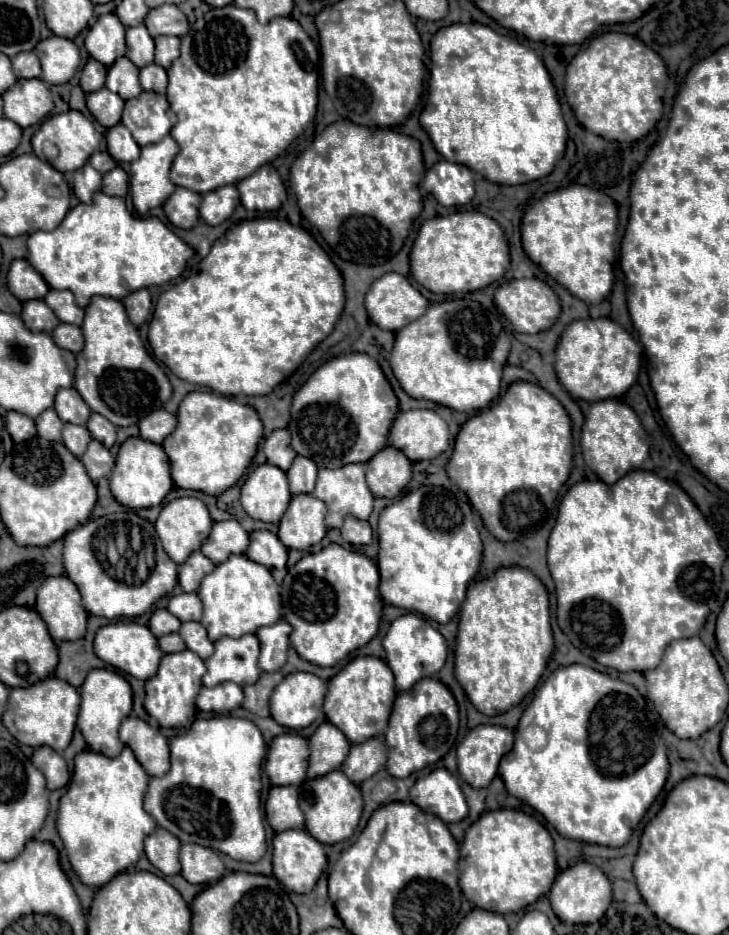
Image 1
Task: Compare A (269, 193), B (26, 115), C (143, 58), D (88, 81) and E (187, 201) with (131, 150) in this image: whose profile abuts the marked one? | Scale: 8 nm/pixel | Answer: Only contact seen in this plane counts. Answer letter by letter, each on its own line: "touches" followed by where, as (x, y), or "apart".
A: apart
B: apart
C: apart
D: apart
E: apart

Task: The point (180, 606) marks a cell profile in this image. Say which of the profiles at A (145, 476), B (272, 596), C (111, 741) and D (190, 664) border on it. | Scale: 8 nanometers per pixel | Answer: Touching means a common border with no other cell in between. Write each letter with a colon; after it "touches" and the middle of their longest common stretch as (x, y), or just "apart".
A: apart
B: touches (202, 604)
C: apart
D: apart

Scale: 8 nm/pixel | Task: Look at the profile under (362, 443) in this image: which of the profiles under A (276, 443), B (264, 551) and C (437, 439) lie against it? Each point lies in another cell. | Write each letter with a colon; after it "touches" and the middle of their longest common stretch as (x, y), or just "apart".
A: touches (290, 442)
B: apart
C: touches (390, 427)

